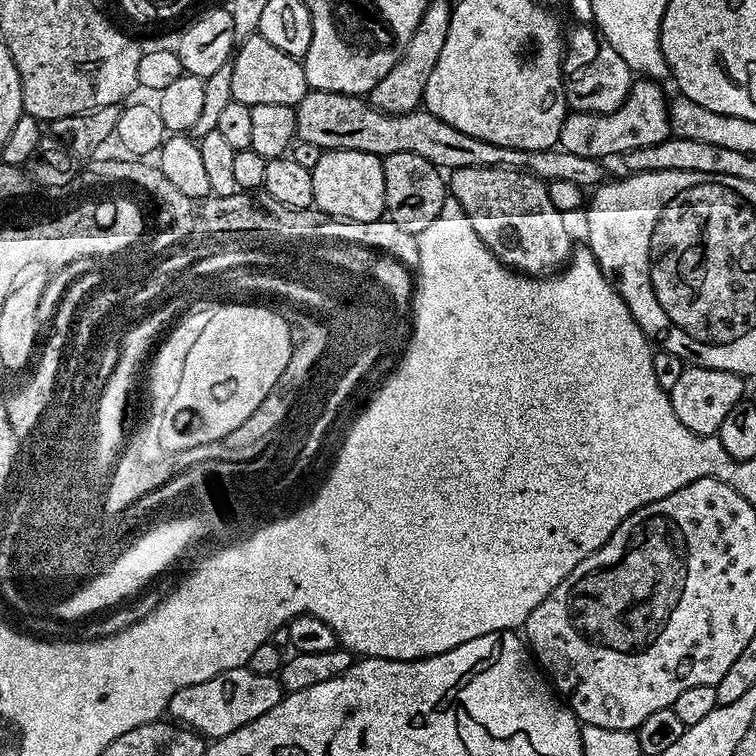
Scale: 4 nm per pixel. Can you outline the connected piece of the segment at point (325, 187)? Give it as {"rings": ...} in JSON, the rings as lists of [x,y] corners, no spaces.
{"rings":[[[333,148],[321,151],[318,166],[311,170],[314,182],[312,203],[316,211],[354,222],[374,222],[385,215],[386,178],[381,157],[362,150]]]}

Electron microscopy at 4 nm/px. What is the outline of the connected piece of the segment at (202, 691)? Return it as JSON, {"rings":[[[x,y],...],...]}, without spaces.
{"rings":[[[247,666],[226,670],[215,676],[212,681],[196,686],[186,686],[174,694],[170,712],[177,721],[197,731],[205,738],[220,740],[226,734],[254,722],[254,718],[262,718],[266,710],[274,710],[278,702],[284,699],[286,693],[280,687],[280,681],[275,675],[254,673]]]}

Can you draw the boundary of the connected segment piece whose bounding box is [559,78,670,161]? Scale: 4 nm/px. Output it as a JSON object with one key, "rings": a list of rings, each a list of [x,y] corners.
{"rings":[[[636,78],[628,92],[626,102],[610,114],[590,114],[589,112],[569,111],[564,117],[560,131],[559,147],[570,154],[582,154],[582,158],[603,161],[604,156],[623,157],[630,150],[654,146],[667,140],[670,135],[668,118],[669,97],[664,97],[661,85],[647,78]]]}

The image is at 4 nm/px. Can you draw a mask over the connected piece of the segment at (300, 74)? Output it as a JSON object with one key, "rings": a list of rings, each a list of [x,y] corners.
{"rings":[[[260,35],[239,41],[231,59],[233,64],[232,99],[249,108],[263,105],[295,106],[309,92],[303,63],[290,54],[282,54],[278,46],[270,46]]]}

